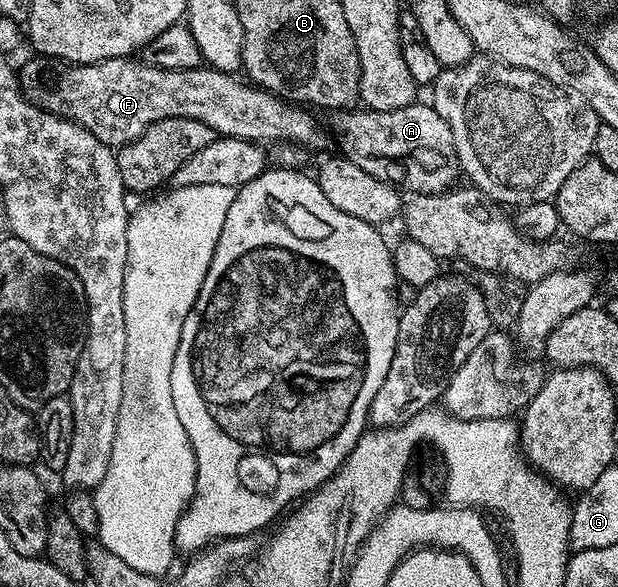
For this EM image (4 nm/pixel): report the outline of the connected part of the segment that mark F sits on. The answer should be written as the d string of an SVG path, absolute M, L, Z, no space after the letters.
M115 57L93 65L68 63L65 69L60 69L60 85L56 85L56 81L52 81L52 85L48 85L48 69L40 69L40 65L33 65L30 59L25 60L22 65L18 69L18 80L29 101L33 101L35 105L45 109L48 113L78 123L86 131L90 131L90 135L94 135L94 139L98 139L104 145L113 147L129 145L131 141L138 139L138 135L144 133L147 125L153 125L162 119L171 117L198 119L198 123L206 123L206 127L210 127L221 137L237 137L243 141L257 143L284 141L280 143L291 143L293 146L309 145L312 149L320 149L324 145L323 131L304 114L307 112L303 108L259 87L253 87L243 80L241 80L242 82L236 81L240 79L233 74L219 73L217 69L211 67L170 71L169 69L160 69L156 65L146 65L140 59Z

